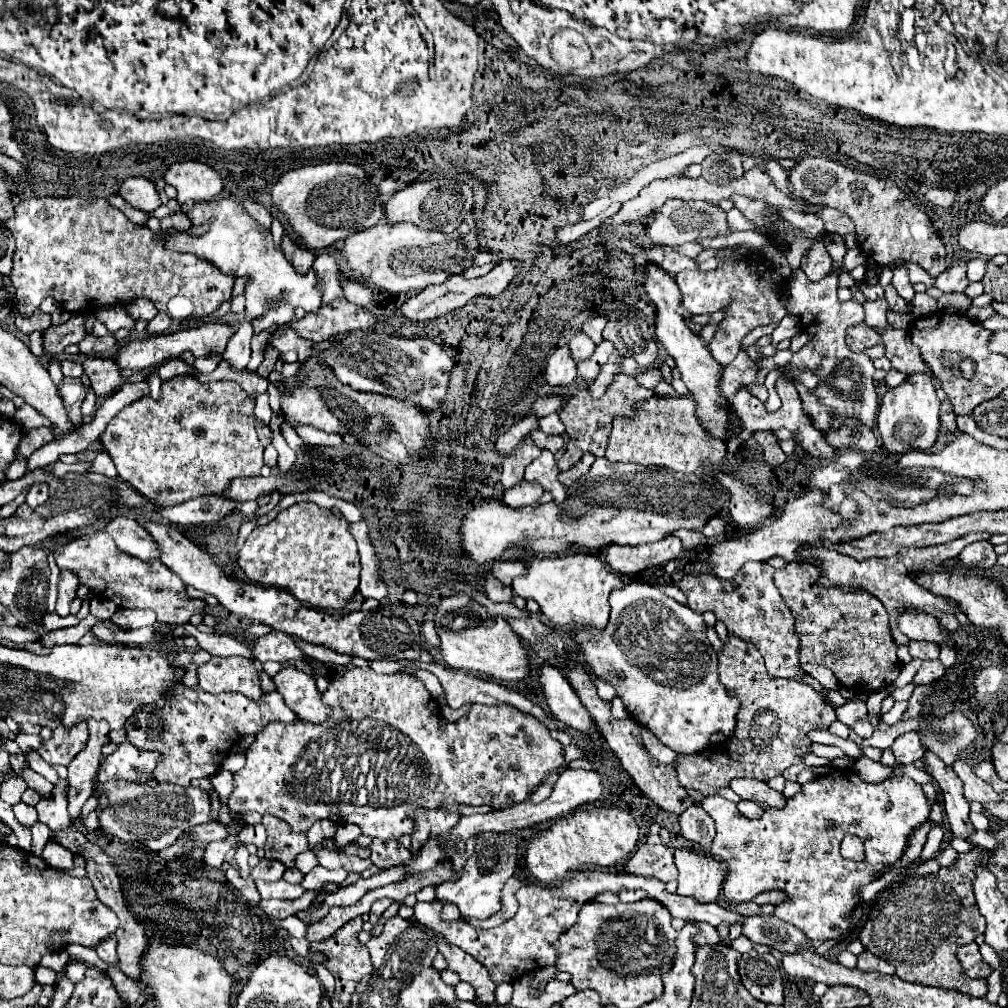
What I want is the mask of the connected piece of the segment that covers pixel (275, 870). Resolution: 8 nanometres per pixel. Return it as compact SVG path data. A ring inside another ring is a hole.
M265 860L261 864L257 864L251 870L251 877L256 880L278 881L282 879L283 872L286 867L277 860Z

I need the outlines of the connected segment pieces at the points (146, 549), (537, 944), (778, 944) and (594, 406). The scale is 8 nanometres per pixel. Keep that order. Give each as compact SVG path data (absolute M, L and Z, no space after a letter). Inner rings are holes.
M117 516L107 524L105 530L113 536L115 544L123 552L137 556L141 560L159 560L161 558L161 550L157 548L157 542L133 518Z
M595 870L595 872L581 872L571 880L565 880L561 886L557 888L549 888L549 886L535 886L535 884L525 884L519 888L519 892L515 894L519 900L519 912L503 922L501 926L497 926L497 930L483 930L483 928L475 928L465 920L459 920L455 924L453 930L453 922L443 922L439 918L441 906L437 902L417 902L415 904L415 916L417 920L421 920L427 928L431 928L437 934L443 934L445 940L449 940L449 944L459 946L461 950L465 950L467 954L471 954L475 960L479 960L487 970L489 976L495 984L503 984L503 982L511 982L515 976L523 976L529 970L537 970L543 966L551 966L557 960L557 952L553 950L553 942L559 938L559 934L567 928L571 928L577 920L577 912L581 910L581 906L591 900L595 894L611 890L611 892L619 892L619 890L633 890L633 888L643 888L649 896L657 898L661 904L665 904L669 908L669 912L675 918L683 918L683 920L701 920L701 922L709 922L713 926L719 926L721 922L733 924L735 920L741 920L741 914L735 912L727 912L725 908L717 906L717 904L701 904L693 898L685 898L679 894L667 894L665 892L665 884L657 882L657 880L649 880L649 878L641 878L629 872L603 872L603 870Z
M745 916L743 920L743 936L747 936L751 942L757 944L767 944L767 946L775 946L781 952L795 952L797 946L801 948L811 948L815 950L807 936L803 936L795 926L769 916Z
M623 370L619 374L615 374L613 382L609 384L609 388L605 390L605 394L601 398L591 398L591 394L589 394L587 388L581 388L577 394L573 394L567 400L567 404L563 406L563 410L559 412L561 422L565 424L565 432L569 436L567 450L557 460L559 468L561 470L569 470L575 462L581 460L581 456L585 452L591 452L595 456L603 456L605 448L607 448L607 438L609 438L609 432L611 432L613 418L615 416L631 416L629 408L631 408L633 400L647 400L651 396L653 396L653 390L643 388L633 374L627 374Z

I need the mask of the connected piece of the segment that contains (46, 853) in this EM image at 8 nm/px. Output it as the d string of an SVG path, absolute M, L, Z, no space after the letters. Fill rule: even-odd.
M47 842L47 844L45 844L41 858L43 858L49 866L59 868L59 870L71 870L71 868L75 868L75 866L73 866L73 854L71 854L67 848L63 848L61 844L55 844L55 842Z

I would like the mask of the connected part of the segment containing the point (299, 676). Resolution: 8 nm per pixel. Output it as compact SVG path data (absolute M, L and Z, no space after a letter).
M283 666L273 682L285 704L303 720L321 724L329 714L329 708L321 702L321 692L315 686L315 678L301 672L295 666Z

